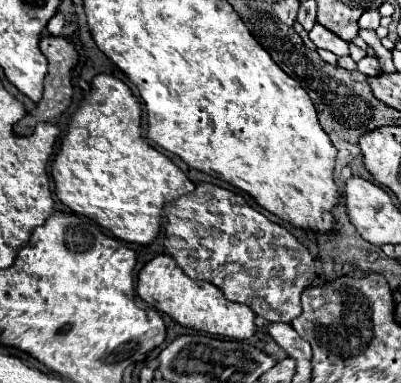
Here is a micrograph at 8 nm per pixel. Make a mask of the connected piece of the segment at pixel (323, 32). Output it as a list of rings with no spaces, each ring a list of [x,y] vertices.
[[[316,23],[308,35],[310,35],[310,41],[312,41],[316,47],[326,49],[326,51],[332,51],[332,53],[338,55],[338,57],[348,55],[348,43],[342,41],[338,35],[330,33],[328,29],[324,29],[320,23]]]

